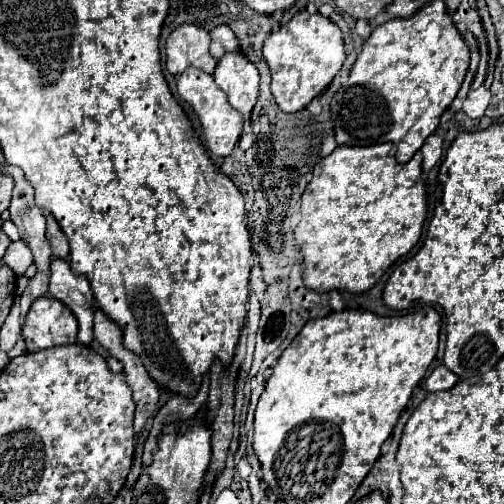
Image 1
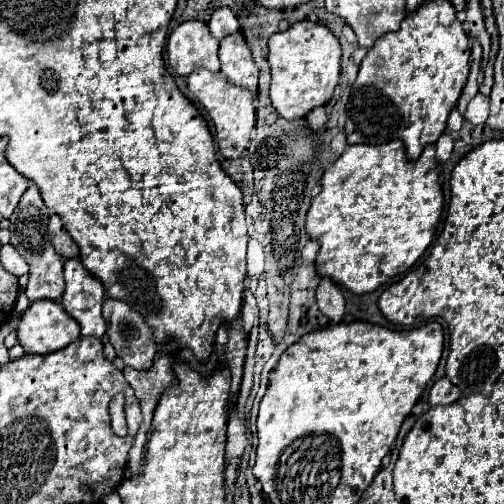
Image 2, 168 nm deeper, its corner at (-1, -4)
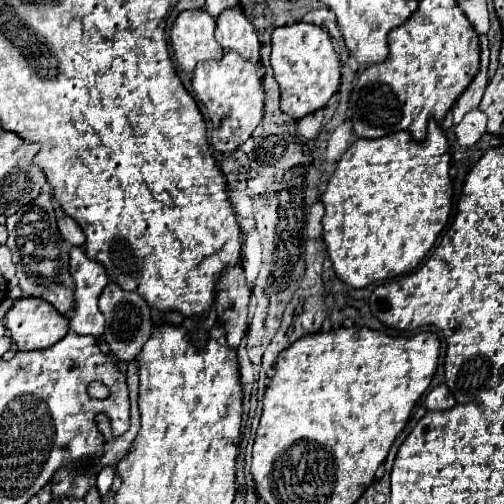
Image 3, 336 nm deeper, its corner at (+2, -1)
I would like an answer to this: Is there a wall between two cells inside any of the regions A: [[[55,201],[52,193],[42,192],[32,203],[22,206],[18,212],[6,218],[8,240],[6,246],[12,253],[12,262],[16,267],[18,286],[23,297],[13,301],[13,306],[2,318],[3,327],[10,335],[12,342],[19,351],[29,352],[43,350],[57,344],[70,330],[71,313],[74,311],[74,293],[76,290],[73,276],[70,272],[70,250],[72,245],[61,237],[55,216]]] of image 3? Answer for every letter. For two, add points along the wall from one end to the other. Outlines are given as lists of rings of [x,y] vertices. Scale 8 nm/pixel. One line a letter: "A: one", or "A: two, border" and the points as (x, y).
A: two, border (23, 296), (41, 297), (58, 313), (68, 317)

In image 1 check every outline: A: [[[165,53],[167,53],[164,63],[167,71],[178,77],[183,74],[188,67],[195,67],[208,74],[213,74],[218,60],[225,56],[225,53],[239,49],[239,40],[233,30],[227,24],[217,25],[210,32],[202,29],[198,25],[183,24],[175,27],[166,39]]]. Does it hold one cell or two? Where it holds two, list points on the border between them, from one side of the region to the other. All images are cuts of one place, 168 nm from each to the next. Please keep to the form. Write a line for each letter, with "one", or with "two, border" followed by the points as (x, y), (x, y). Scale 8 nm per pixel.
A: two, border (210, 32), (209, 51), (217, 60)

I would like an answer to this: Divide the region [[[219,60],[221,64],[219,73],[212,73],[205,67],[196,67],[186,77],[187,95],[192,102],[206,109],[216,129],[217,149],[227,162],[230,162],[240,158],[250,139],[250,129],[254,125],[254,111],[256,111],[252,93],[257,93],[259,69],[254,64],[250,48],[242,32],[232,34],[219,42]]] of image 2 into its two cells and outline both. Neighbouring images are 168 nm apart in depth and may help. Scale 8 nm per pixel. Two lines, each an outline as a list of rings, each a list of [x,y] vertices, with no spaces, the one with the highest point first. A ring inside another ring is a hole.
[[[238,32],[224,38],[219,42],[219,60],[221,70],[229,84],[248,92],[257,93],[259,84],[259,69],[254,64],[250,48],[246,43],[244,34]]]
[[[196,67],[186,77],[188,97],[192,102],[200,104],[210,119],[214,122],[216,129],[216,142],[218,150],[226,158],[227,162],[237,160],[242,151],[248,145],[250,129],[254,125],[254,100],[252,93],[246,89],[238,88],[237,85],[229,84],[221,73],[212,73],[205,67]]]

